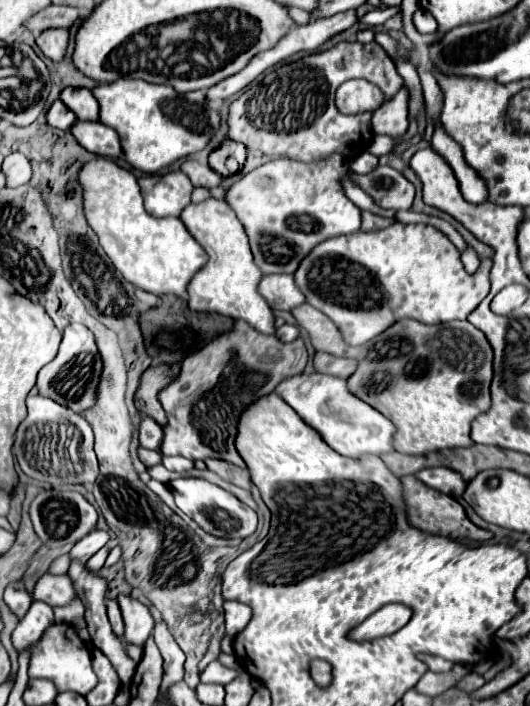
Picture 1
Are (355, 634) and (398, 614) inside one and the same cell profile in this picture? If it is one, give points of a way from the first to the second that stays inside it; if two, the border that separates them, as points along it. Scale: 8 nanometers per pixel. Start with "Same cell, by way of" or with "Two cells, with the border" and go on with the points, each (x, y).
Same cell, by way of (377, 618)

